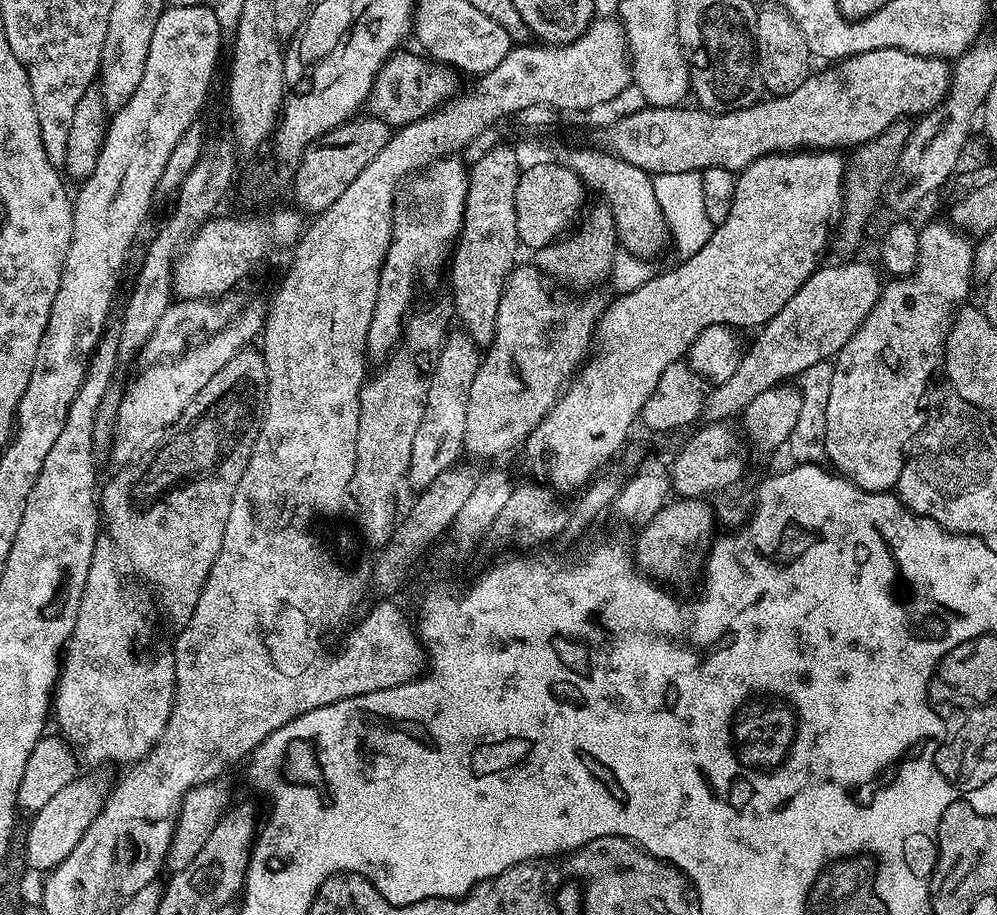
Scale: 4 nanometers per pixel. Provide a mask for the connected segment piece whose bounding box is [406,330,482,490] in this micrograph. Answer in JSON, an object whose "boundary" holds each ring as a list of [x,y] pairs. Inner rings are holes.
{"boundary":[[[463,330],[449,331],[444,337],[444,345],[435,353],[422,422],[418,422],[418,435],[414,437],[414,446],[410,446],[410,466],[406,480],[416,490],[429,488],[434,478],[442,474],[442,470],[451,468],[461,459],[466,434],[466,402],[470,402],[470,386],[481,359],[481,349]]]}

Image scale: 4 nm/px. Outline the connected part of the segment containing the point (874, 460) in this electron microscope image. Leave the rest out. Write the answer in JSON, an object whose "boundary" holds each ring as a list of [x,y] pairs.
{"boundary":[[[936,220],[925,228],[921,227],[919,234],[915,270],[910,276],[889,279],[881,287],[880,301],[834,358],[833,381],[824,422],[824,454],[827,463],[839,475],[867,492],[895,489],[906,453],[922,423],[920,403],[924,400],[924,391],[932,375],[941,371],[948,331],[952,329],[952,321],[974,285],[974,244],[965,233],[951,223],[943,224]]]}

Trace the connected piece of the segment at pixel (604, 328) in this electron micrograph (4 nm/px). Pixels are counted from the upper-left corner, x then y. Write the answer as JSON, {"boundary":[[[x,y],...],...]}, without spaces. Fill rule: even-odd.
{"boundary":[[[801,150],[798,152],[775,152],[750,162],[750,166],[746,166],[737,175],[734,186],[734,203],[730,205],[730,215],[726,218],[726,222],[713,227],[706,246],[702,246],[702,250],[698,250],[692,256],[683,257],[677,268],[672,268],[669,272],[657,271],[650,278],[650,282],[638,286],[638,290],[617,295],[615,297],[617,300],[613,304],[611,301],[605,307],[604,315],[601,316],[599,324],[596,325],[594,351],[589,355],[583,367],[577,371],[568,387],[561,392],[560,397],[556,400],[556,405],[542,418],[542,422],[538,422],[536,429],[531,432],[522,445],[522,453],[524,452],[529,466],[532,467],[533,474],[536,475],[533,477],[543,478],[553,489],[559,490],[561,493],[563,493],[562,491],[572,492],[575,488],[577,490],[583,489],[603,469],[600,467],[627,442],[632,427],[638,424],[640,412],[646,406],[650,394],[654,394],[654,386],[658,386],[658,378],[662,378],[666,366],[684,360],[687,357],[689,346],[695,342],[698,334],[702,334],[702,330],[706,330],[706,326],[727,324],[735,326],[737,329],[759,329],[767,320],[774,318],[774,314],[778,314],[778,310],[782,310],[782,306],[786,306],[786,302],[790,302],[790,298],[794,298],[794,294],[798,294],[800,287],[816,273],[817,268],[821,267],[820,255],[828,248],[828,235],[832,232],[832,223],[835,225],[841,219],[841,211],[844,207],[846,165],[844,166],[844,160],[840,156],[843,155],[836,150]]]}

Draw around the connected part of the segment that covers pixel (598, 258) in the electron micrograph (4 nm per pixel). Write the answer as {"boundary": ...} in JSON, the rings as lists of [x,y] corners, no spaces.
{"boundary":[[[598,202],[591,208],[592,205],[575,230],[534,252],[536,267],[551,276],[557,284],[572,290],[592,290],[595,289],[592,288],[595,284],[600,284],[603,280],[605,283],[612,275],[614,258],[618,251],[618,237],[611,208],[604,202]]]}

